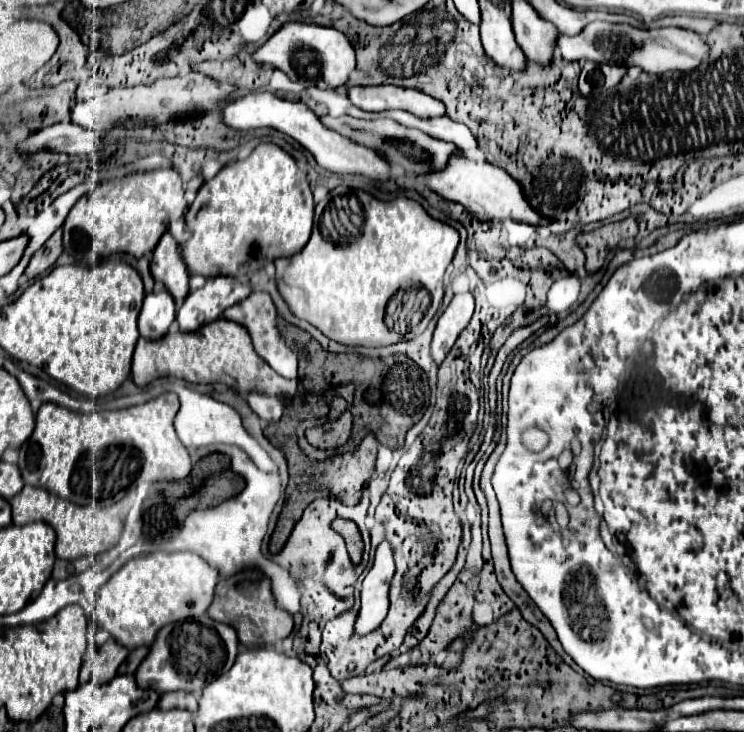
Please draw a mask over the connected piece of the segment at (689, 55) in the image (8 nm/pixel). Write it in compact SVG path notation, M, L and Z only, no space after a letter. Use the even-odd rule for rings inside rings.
M590 22L578 36L560 36L558 50L564 60L576 62L596 62L596 64L622 64L622 66L640 66L648 74L664 74L672 70L688 72L698 68L702 58L710 52L706 40L692 30L686 28L656 28L642 30L630 24L610 24L610 22ZM614 60L614 62L612 62Z

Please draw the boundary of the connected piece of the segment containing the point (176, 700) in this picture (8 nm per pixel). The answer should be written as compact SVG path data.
M166 692L160 696L158 702L160 710L172 710L172 708L184 708L188 712L196 712L198 700L190 692Z

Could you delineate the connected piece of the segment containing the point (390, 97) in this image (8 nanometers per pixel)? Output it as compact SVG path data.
M354 86L348 90L348 98L362 110L380 112L380 110L408 110L418 118L436 118L446 114L436 98L422 94L420 90L402 88L402 86Z

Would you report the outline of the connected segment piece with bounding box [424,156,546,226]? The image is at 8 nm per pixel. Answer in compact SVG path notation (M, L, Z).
M454 156L450 158L448 166L424 176L428 180L428 186L438 192L442 198L462 204L472 216L478 220L514 220L514 222L526 222L526 224L546 224L530 204L526 204L526 198L522 196L522 188L518 188L518 180L514 180L506 170L488 164L488 162L474 162L466 156Z

